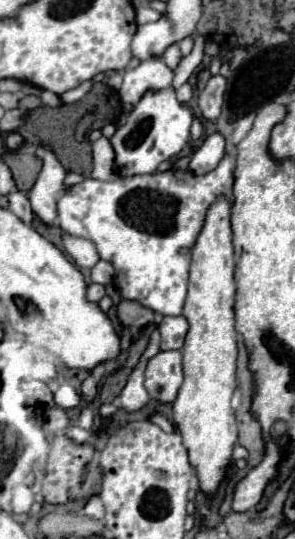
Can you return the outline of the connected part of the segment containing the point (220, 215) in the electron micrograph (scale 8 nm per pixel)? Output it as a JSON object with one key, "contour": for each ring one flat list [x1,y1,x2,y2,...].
{"contour":[[226,197,216,199,208,211,206,221,192,247,188,297,184,317,190,323,182,355,184,355,184,383,174,399,174,425,180,431,190,453,190,463,198,469,200,489,214,495,224,479,232,457,232,447,238,439,234,411,230,397,236,387,236,331,234,331,234,251,230,205]]}

